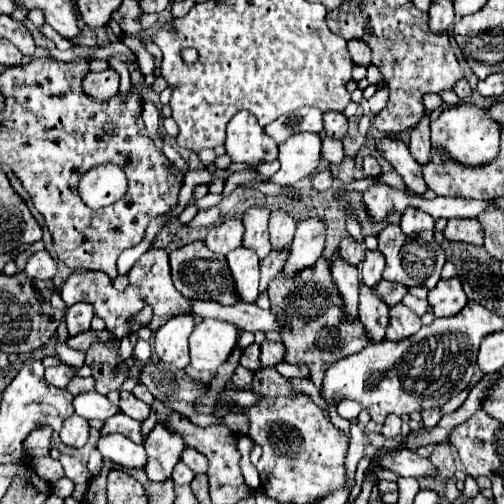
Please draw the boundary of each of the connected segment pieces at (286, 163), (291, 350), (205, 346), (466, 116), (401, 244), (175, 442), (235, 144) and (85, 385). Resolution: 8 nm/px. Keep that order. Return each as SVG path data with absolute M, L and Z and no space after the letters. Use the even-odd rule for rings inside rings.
M292 135L280 145L280 171L276 171L268 181L274 185L290 185L308 177L320 163L320 135Z
M320 257L312 267L306 267L296 275L296 279L284 279L284 275L276 275L268 285L270 311L280 315L288 327L280 331L282 343L286 347L286 363L306 363L310 365L310 379L322 391L324 371L342 357L362 351L368 347L368 331L360 319L356 323L348 323L344 313L340 311L340 295L336 295L336 285L332 283L330 265L324 257Z
M204 319L190 335L190 361L198 371L216 371L234 351L238 327L232 323Z
M460 101L458 105L444 109L440 117L432 121L430 131L432 131L432 145L442 147L452 159L460 161L462 165L472 165L472 167L482 165L498 155L500 123L490 117L488 109L482 109L474 103Z
M388 223L380 235L378 235L378 249L382 251L382 255L386 257L386 269L384 269L384 279L386 281L394 281L394 283L402 283L406 287L414 287L414 285L426 285L428 289L432 289L438 281L440 281L440 273L442 267L446 263L446 253L440 247L440 251L432 245L432 243L424 243L424 241L416 241L410 243L412 239L408 235L404 235L404 231L400 231L400 225L392 225ZM440 253L440 259L436 259L436 255Z
M156 423L144 441L144 449L148 453L148 479L162 483L172 475L174 465L180 461L180 455L184 451L184 439L180 439L180 435L172 435L172 431L164 427L164 423Z
M240 111L228 123L226 153L234 163L258 167L276 161L278 145L264 133L250 111Z
M74 377L71 379L70 383L66 387L72 395L78 395L78 393L84 393L84 391L94 391L94 379L92 377L88 377L88 379L84 379L84 377Z

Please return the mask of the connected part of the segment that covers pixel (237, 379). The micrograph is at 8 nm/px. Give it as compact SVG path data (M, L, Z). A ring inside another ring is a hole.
M238 365L236 371L234 371L234 375L232 375L232 383L236 385L236 389L246 391L252 385L252 377L254 377L252 371L248 371L248 369L244 369L244 367Z

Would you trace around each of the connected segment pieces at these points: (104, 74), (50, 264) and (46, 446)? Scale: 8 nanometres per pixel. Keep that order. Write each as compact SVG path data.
M106 69L100 73L90 71L84 77L82 87L84 87L86 95L90 95L94 99L110 99L112 95L116 95L118 83L120 83L120 75L114 69Z
M46 249L36 251L28 257L24 273L32 279L52 279L56 273L56 261L50 257Z
M48 425L32 431L26 441L24 441L24 449L30 453L30 455L42 455L46 457L48 451L50 451L50 437L52 437L52 429Z

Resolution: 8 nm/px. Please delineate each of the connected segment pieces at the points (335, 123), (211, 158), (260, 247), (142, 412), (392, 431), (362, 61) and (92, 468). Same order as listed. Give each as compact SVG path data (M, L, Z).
M338 111L324 113L324 131L334 139L342 139L348 131L348 119L344 117L344 113Z
M206 149L206 151L200 151L198 157L200 157L200 161L204 163L204 167L206 167L212 175L216 175L216 171L218 171L218 167L214 165L214 161L216 161L216 153L214 153L212 149Z
M250 207L244 215L244 245L254 249L260 259L264 259L270 253L270 239L268 239L268 219L270 209L268 207Z
M120 391L120 409L122 409L122 413L126 413L128 417L138 419L138 421L144 421L150 411L150 407L146 403L138 401L130 391Z
M388 415L388 419L384 421L384 425L382 425L382 435L384 437L398 437L400 435L400 425L402 425L402 421L400 421L400 417L396 417L396 415Z
M350 39L348 41L348 49L350 49L350 55L352 55L354 63L358 63L358 65L370 65L372 51L370 51L368 43L364 43L362 39Z
M94 449L89 457L87 468L90 471L92 477L97 476L103 467L103 457L101 457L99 451Z

